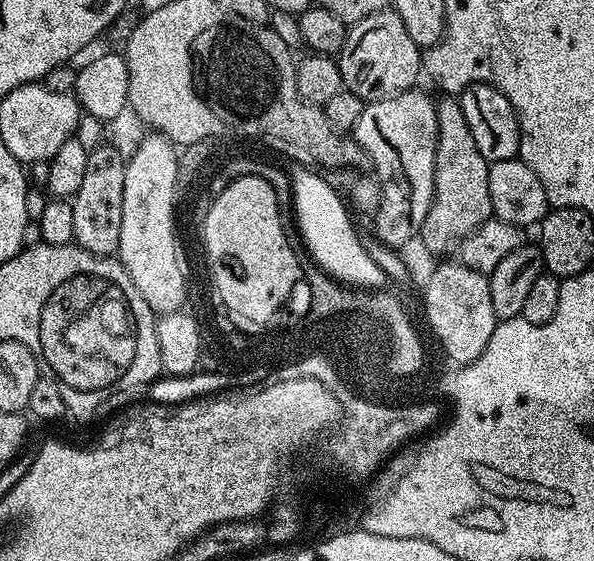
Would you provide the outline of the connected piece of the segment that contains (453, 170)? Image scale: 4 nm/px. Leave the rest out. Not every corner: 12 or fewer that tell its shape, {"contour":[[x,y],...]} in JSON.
{"contour":[[460,101],[437,102],[434,256],[493,217],[489,161]]}

